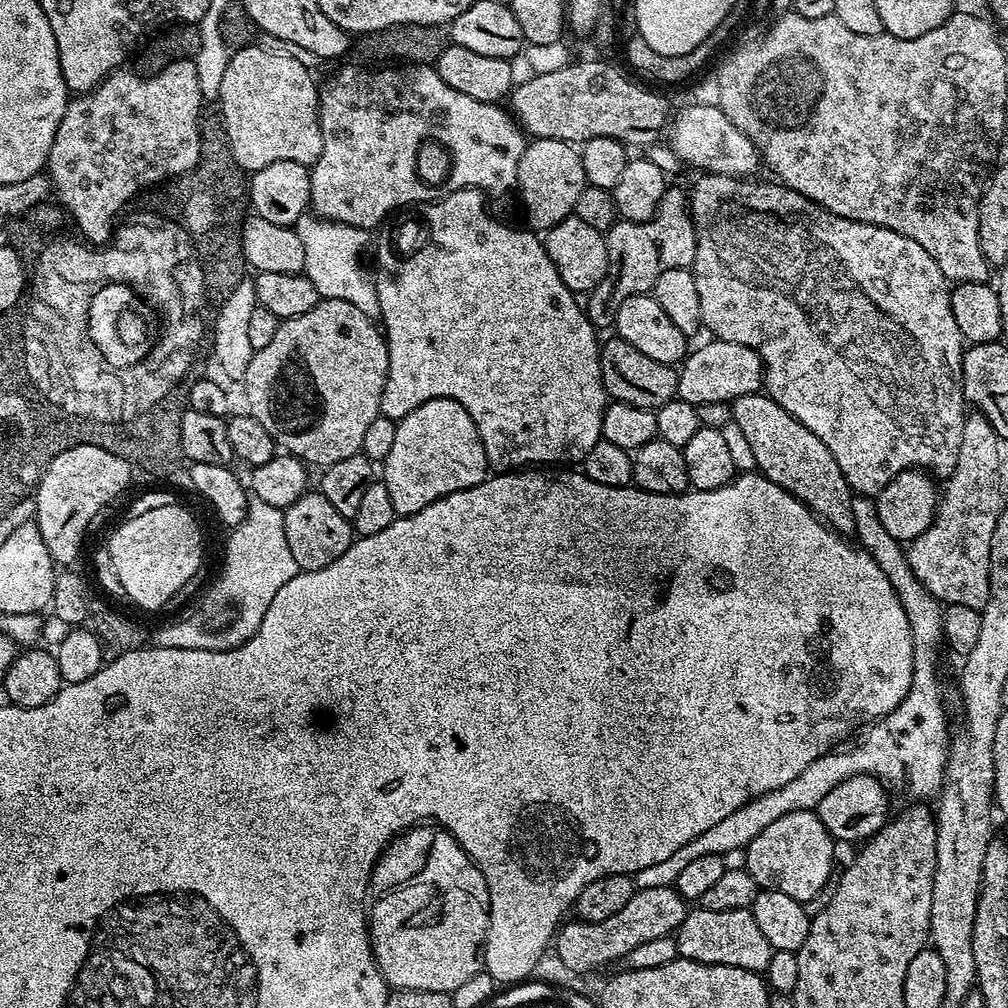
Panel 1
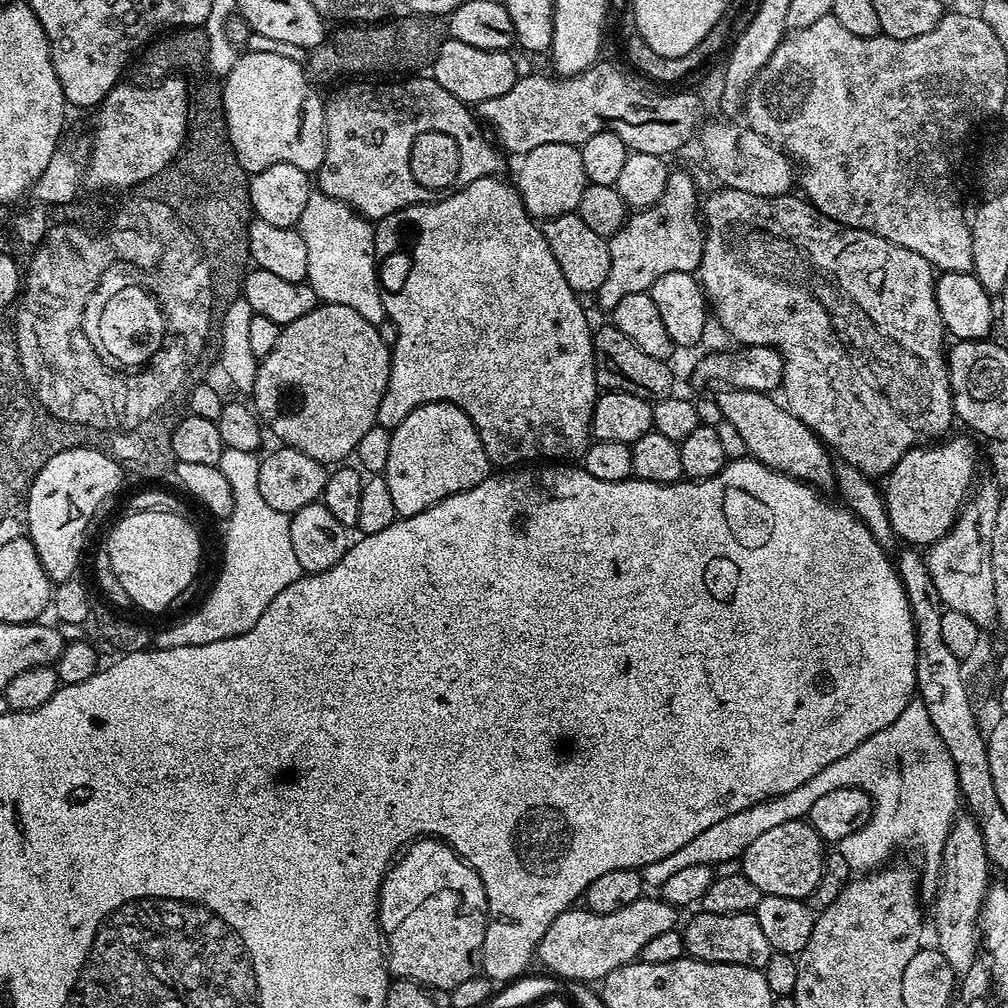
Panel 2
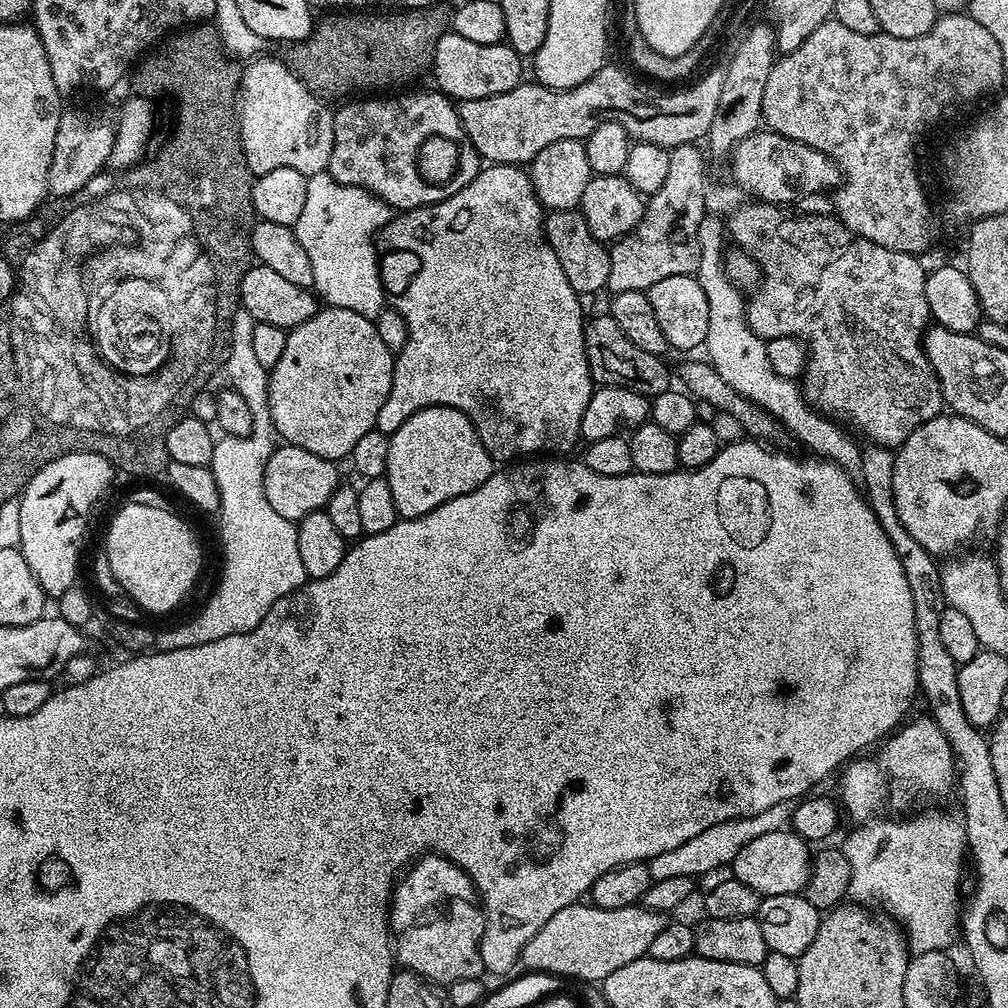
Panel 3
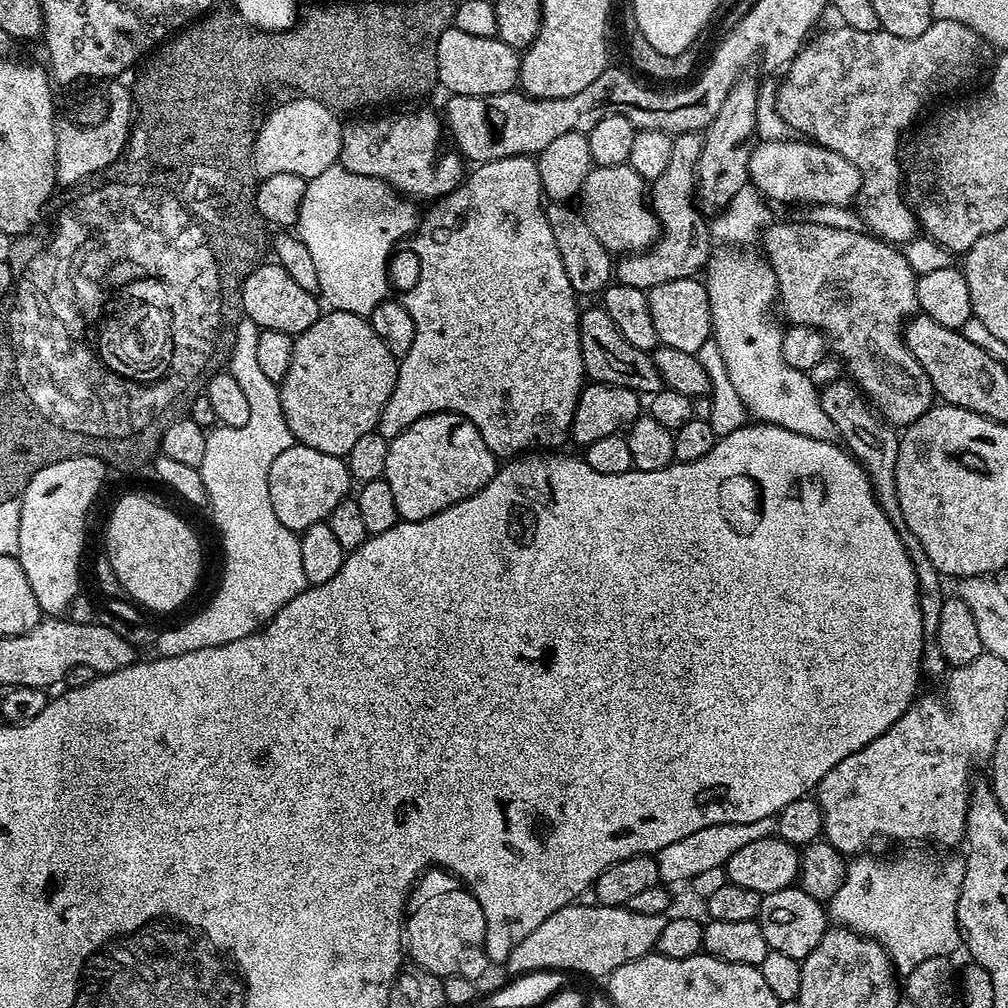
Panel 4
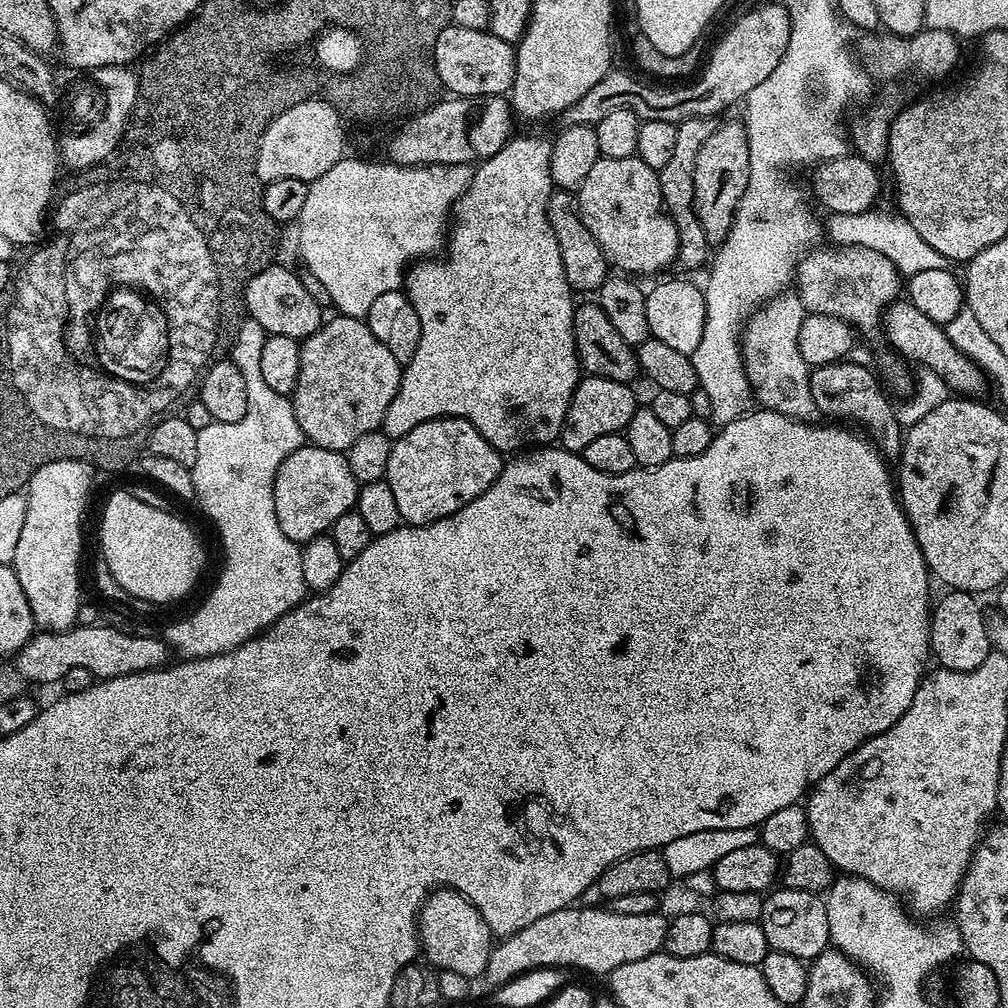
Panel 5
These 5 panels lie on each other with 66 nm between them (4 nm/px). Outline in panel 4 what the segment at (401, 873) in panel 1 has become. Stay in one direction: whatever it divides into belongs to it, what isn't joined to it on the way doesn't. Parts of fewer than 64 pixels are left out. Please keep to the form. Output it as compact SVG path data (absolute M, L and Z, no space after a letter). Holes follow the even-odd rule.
M429 868L419 880L416 881L408 898L406 909L406 923L404 926L404 938L406 941L406 952L411 963L418 968L430 970L430 974L447 978L457 976L458 978L470 978L479 981L480 975L490 968L486 941L488 939L488 923L484 917L482 906L472 896L467 888L463 887L461 881L457 880L451 872L443 868Z

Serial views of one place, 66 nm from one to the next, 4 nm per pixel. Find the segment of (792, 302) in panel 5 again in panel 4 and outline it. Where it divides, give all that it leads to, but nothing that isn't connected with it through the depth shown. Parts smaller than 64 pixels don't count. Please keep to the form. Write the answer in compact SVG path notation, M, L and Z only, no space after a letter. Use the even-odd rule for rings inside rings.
M717 243L713 245L704 271L713 341L723 356L727 376L753 419L782 426L808 438L835 443L839 432L822 409L819 387L812 382L809 373L798 371L784 356L784 330L774 318L779 299L777 275L767 257L754 251L746 246Z

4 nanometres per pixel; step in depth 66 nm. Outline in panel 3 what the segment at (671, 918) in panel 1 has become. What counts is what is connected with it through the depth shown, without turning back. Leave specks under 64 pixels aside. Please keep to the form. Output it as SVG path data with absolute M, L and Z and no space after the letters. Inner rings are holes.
M577 902L558 910L520 955L520 964L529 972L547 972L561 978L573 976L576 980L602 982L614 970L648 955L650 942L670 922L662 912L631 904L622 910L602 910L588 902Z

